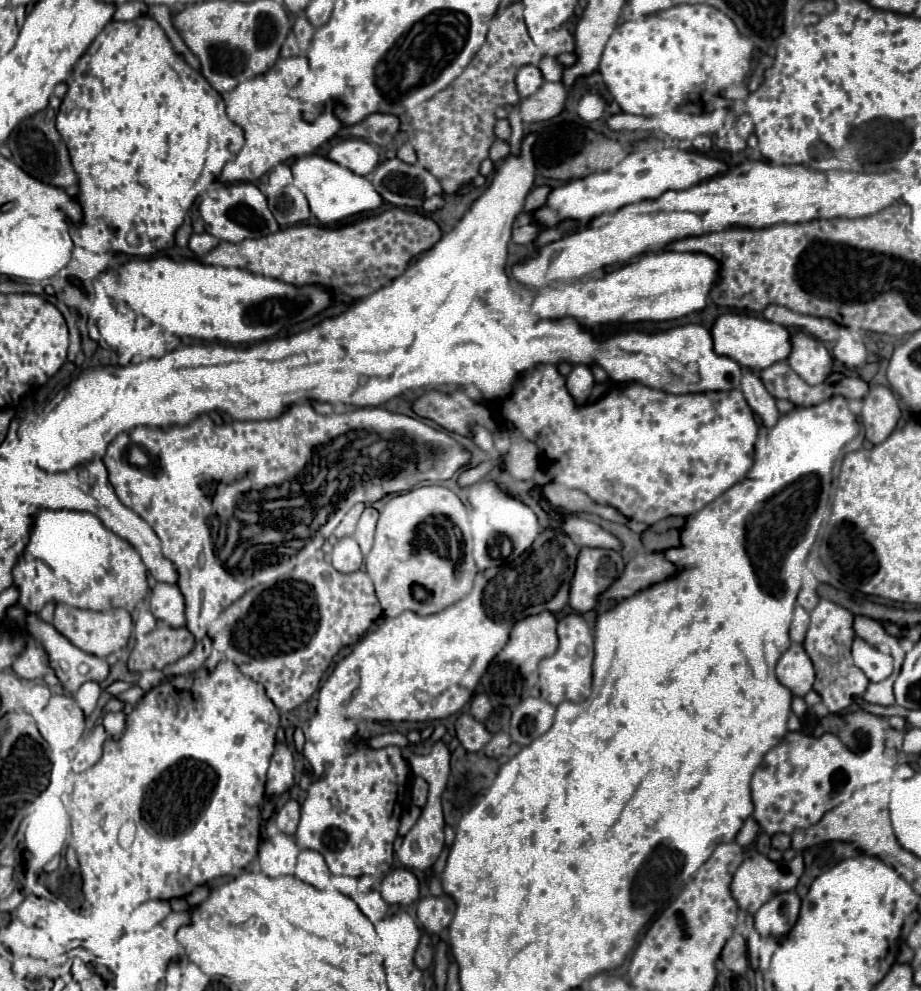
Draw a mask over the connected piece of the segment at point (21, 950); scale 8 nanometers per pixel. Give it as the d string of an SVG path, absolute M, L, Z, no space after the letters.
M14 918L8 926L2 928L2 942L16 956L34 956L34 958L54 958L56 948L50 936L42 928L24 926L18 918Z

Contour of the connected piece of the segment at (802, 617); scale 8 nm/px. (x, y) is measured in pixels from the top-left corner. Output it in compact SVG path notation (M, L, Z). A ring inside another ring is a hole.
M798 598L795 608L792 626L790 626L790 640L792 640L792 642L804 642L806 630L808 630L808 624L810 624L810 614L798 604Z

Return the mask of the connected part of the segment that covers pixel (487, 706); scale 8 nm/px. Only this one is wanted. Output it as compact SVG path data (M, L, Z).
M486 694L474 696L474 700L472 700L472 704L470 704L470 712L472 712L472 716L474 716L476 720L484 722L484 720L488 718L490 710L492 710L492 704L490 704L490 700L488 700Z

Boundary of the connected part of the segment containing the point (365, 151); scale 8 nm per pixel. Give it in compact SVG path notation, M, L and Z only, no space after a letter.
M342 140L338 144L334 144L328 150L328 158L348 170L352 170L354 174L366 176L368 172L372 172L378 164L378 152L376 148L366 142L366 140Z

